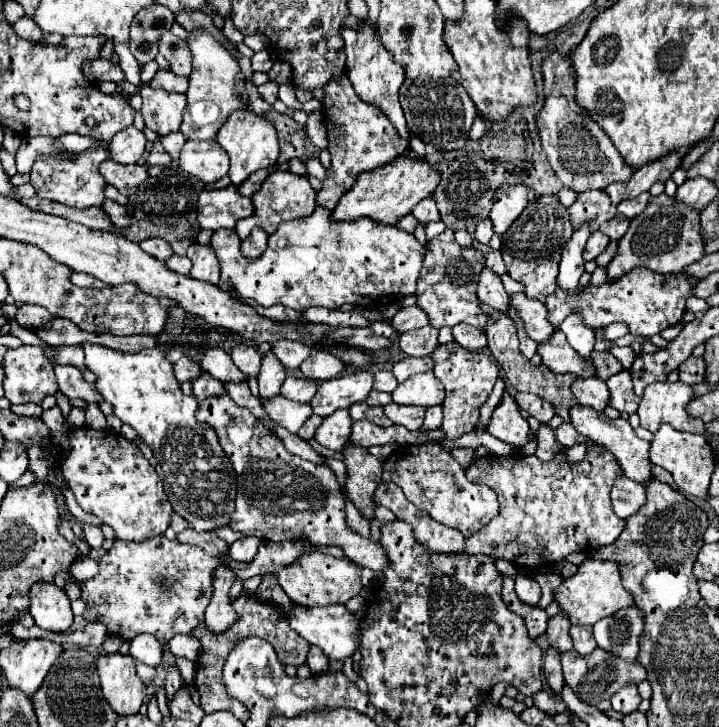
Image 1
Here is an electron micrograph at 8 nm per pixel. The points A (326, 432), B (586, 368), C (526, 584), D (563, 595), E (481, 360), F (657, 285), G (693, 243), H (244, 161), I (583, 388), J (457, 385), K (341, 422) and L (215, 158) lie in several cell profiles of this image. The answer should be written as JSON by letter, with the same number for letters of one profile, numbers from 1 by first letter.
{"A":1,"B":2,"C":3,"D":4,"E":5,"F":6,"G":7,"H":8,"I":9,"J":5,"K":1,"L":10}

